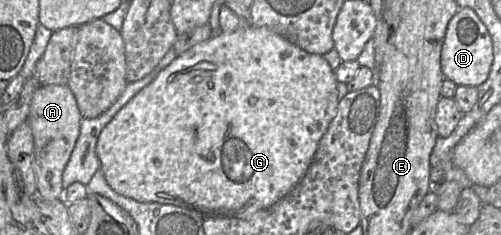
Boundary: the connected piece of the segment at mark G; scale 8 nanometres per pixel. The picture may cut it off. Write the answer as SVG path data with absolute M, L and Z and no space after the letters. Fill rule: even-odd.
M251 24L234 32L218 31L178 55L156 78L134 95L106 124L96 143L100 169L117 193L139 202L172 204L199 211L203 217L244 218L288 194L306 174L322 136L336 116L339 98L334 70L322 55L308 53L268 27Z

